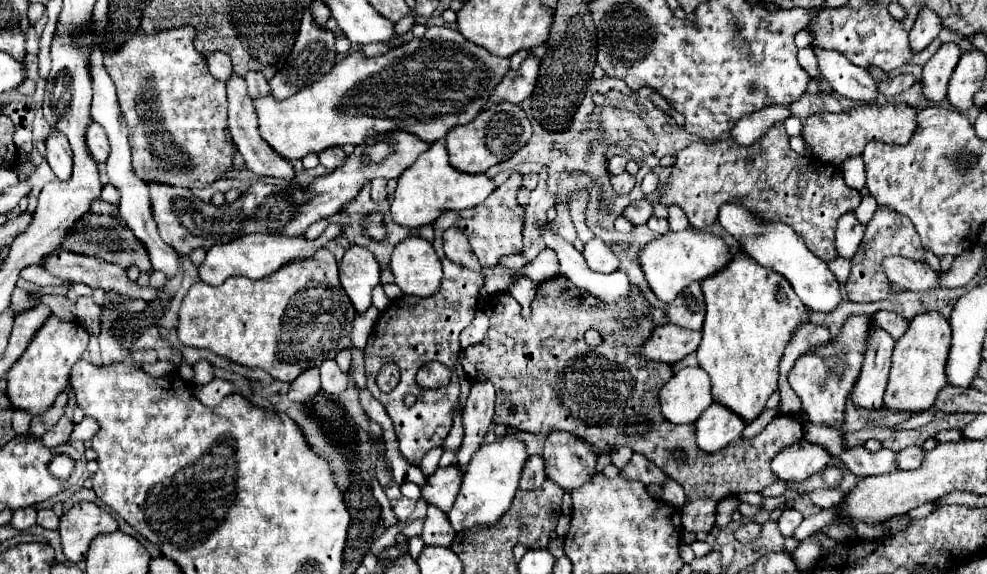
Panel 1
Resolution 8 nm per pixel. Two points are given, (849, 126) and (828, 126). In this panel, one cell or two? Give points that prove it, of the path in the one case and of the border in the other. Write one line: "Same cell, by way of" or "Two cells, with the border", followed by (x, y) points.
Same cell, by way of (839, 127)

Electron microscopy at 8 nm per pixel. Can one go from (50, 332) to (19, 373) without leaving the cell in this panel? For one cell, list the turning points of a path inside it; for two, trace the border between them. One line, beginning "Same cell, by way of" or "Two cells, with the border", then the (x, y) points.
Same cell, by way of (38, 364), (19, 370)

